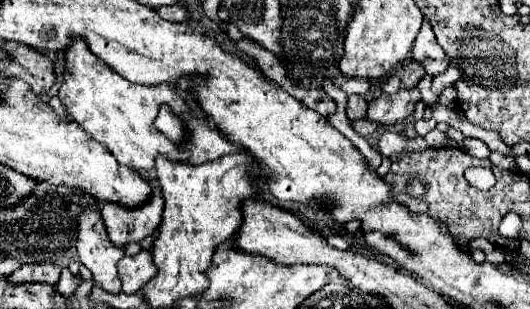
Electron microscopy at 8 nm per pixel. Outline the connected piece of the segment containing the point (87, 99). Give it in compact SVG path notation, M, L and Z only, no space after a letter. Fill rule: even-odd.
M72 36L70 46L64 50L64 60L64 84L58 90L58 98L66 106L68 116L78 122L88 134L92 134L100 144L104 144L122 166L134 170L150 170L154 168L154 160L158 154L170 160L202 164L216 160L224 154L242 150L238 144L226 140L210 120L198 116L186 104L180 90L170 84L130 84L118 72L112 72L112 68L102 64L100 58L92 56L88 44L80 36ZM160 104L168 104L176 114L186 120L186 128L190 134L186 144L172 144L170 140L166 140L164 134L156 130L154 118L158 116Z

